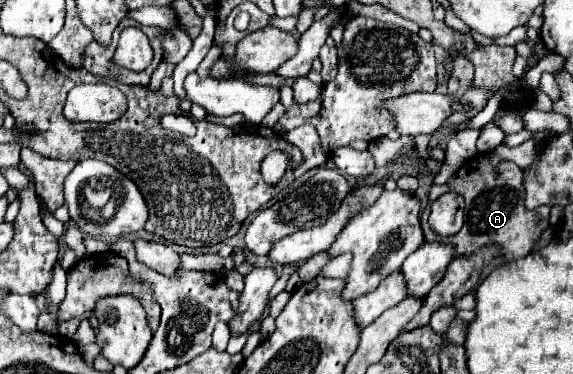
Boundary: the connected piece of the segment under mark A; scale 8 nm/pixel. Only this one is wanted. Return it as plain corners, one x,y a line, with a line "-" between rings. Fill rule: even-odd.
476,155
474,159
470,159
468,163
464,163
452,177
448,183
444,185
430,185
430,193
428,193
428,205
422,211
422,229
424,229
424,237
434,241
434,229
428,225
428,215
430,215
430,203
434,199
438,199
442,193
446,191
458,191
464,195
466,199
466,209
464,209
464,227
452,235
446,237
448,243
456,243
456,255
468,255
470,251
476,251
482,245
488,243
500,243
502,245
502,257
504,261
514,261
520,259
524,255
528,255
528,251
532,251
536,247
536,243
540,241
542,233
548,229
550,225
550,205
542,205
534,211
528,211
524,207
524,177
522,177
522,169
516,167
516,163
508,163
508,161
500,161
498,165
492,165
488,155

